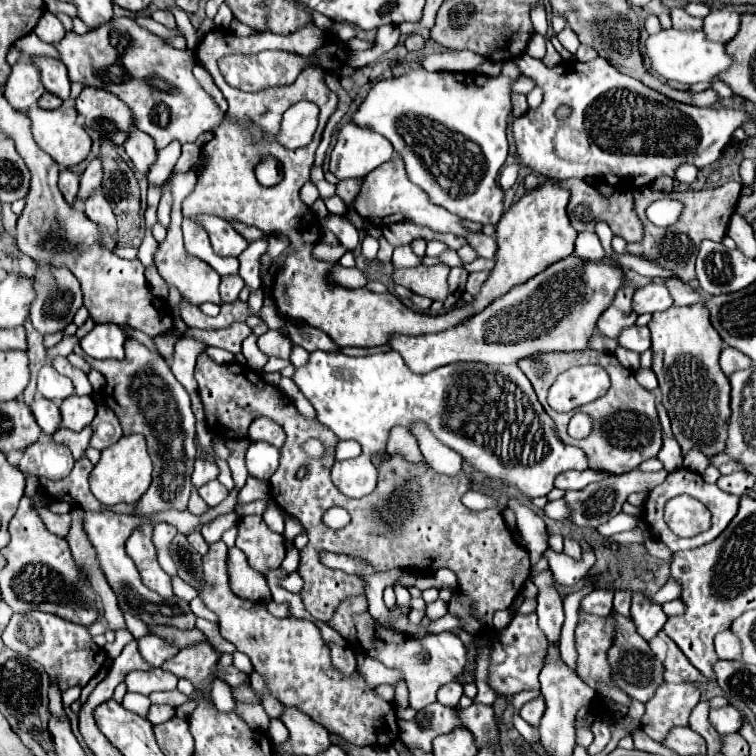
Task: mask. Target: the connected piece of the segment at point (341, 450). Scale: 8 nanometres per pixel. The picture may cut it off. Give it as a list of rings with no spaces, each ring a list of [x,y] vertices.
[[[344,440],[336,444],[336,460],[350,460],[360,456],[360,452],[362,452],[360,444],[354,440]]]

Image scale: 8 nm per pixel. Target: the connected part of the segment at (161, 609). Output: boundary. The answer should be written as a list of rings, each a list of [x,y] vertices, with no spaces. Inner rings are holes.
[[[86,512],[84,514],[84,532],[90,540],[90,544],[94,546],[96,554],[98,554],[98,562],[100,562],[100,568],[110,584],[110,588],[114,590],[114,594],[118,596],[118,604],[124,612],[130,612],[130,614],[136,614],[144,624],[148,626],[156,626],[156,624],[166,624],[166,626],[176,626],[180,630],[192,630],[194,628],[194,622],[196,622],[196,616],[194,612],[190,610],[188,602],[180,600],[180,598],[168,598],[166,604],[164,604],[164,598],[156,596],[154,592],[150,592],[142,580],[140,580],[140,574],[134,566],[134,562],[128,558],[128,554],[124,552],[124,544],[128,540],[128,536],[132,534],[132,530],[140,524],[142,520],[130,516],[130,514],[116,514],[116,512]]]

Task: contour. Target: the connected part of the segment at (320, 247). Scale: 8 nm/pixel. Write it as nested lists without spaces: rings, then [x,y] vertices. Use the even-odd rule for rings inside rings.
[[[318,242],[316,246],[314,246],[314,250],[312,250],[312,256],[316,258],[316,260],[322,260],[322,262],[330,262],[330,264],[334,264],[334,262],[338,262],[340,260],[340,256],[346,252],[346,248],[344,246],[330,246],[330,244],[324,244],[324,242]]]

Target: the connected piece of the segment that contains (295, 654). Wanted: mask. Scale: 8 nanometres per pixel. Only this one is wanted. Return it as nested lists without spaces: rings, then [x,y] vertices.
[[[224,542],[210,544],[210,550],[202,556],[202,586],[198,596],[202,602],[218,616],[220,634],[236,646],[238,652],[244,652],[250,660],[254,670],[266,680],[266,688],[286,706],[298,706],[302,712],[312,716],[316,722],[328,728],[328,732],[342,736],[346,742],[352,742],[356,746],[390,746],[400,730],[394,716],[394,706],[378,696],[376,688],[368,688],[362,674],[352,672],[352,676],[344,676],[332,666],[330,660],[330,648],[326,648],[326,642],[322,640],[320,630],[310,622],[302,618],[276,618],[268,612],[266,604],[258,604],[252,600],[242,600],[230,590],[228,584],[228,572],[226,572],[226,556],[228,548]]]

